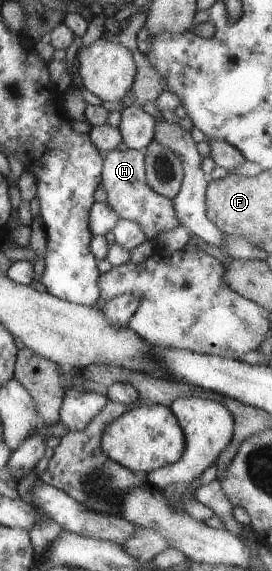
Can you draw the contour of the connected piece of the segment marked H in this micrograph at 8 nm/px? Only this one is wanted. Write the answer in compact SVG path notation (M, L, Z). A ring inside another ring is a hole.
M128 148L125 151L118 149L110 151L103 158L101 182L107 191L107 202L112 209L115 209L121 218L138 222L144 228L150 241L155 243L158 233L174 229L179 226L179 221L172 200L161 196L150 187L145 170L146 155L146 149Z

